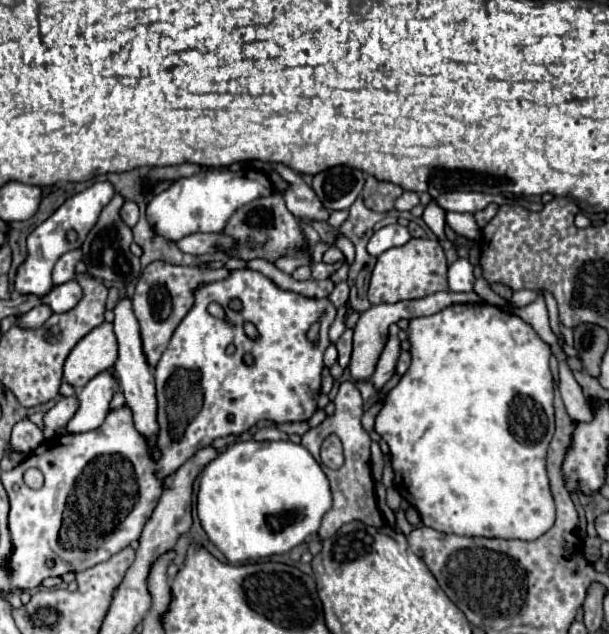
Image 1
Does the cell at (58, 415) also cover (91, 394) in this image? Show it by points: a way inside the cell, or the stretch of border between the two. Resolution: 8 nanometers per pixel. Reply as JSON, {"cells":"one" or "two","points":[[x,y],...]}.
{"cells":"two","points":[[66,428],[66,425],[70,422],[70,419],[73,419],[74,415],[76,414],[76,411],[78,411],[79,399],[76,393]]}

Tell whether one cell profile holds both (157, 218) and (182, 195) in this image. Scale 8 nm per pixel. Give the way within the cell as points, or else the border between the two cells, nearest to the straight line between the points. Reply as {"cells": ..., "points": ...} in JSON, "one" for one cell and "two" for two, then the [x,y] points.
{"cells":"one","points":[[173,215]]}

